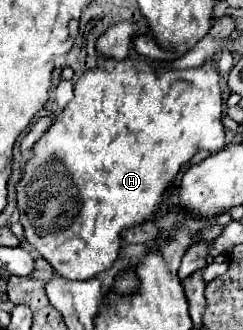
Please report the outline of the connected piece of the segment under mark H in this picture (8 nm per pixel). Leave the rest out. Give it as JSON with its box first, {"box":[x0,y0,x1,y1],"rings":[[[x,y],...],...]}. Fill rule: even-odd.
{"box":[16,59,226,281],"rings":[[[108,59],[104,61],[104,65],[86,71],[78,79],[72,101],[64,107],[64,111],[58,115],[54,125],[36,143],[36,155],[24,167],[24,175],[16,185],[18,205],[20,205],[20,223],[24,225],[24,237],[54,267],[58,275],[66,279],[78,279],[78,281],[94,279],[100,271],[110,269],[114,261],[118,259],[118,251],[122,247],[122,231],[144,223],[156,211],[156,207],[162,203],[166,189],[170,189],[172,183],[176,181],[180,169],[186,163],[190,163],[190,159],[198,151],[220,151],[224,145],[226,145],[226,129],[222,125],[222,91],[218,83],[218,71],[214,69],[212,63],[208,63],[206,67],[198,67],[198,69],[158,69],[148,59],[138,59],[138,61]]]}

